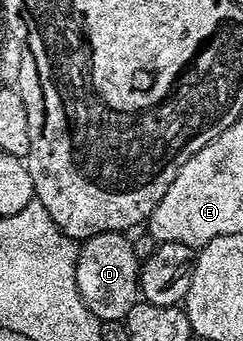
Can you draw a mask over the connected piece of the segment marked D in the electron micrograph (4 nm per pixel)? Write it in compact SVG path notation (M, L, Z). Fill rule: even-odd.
M126 233L95 234L79 246L75 265L77 288L83 302L100 322L126 319L129 308L140 297L139 267L141 261L134 254L132 239Z

